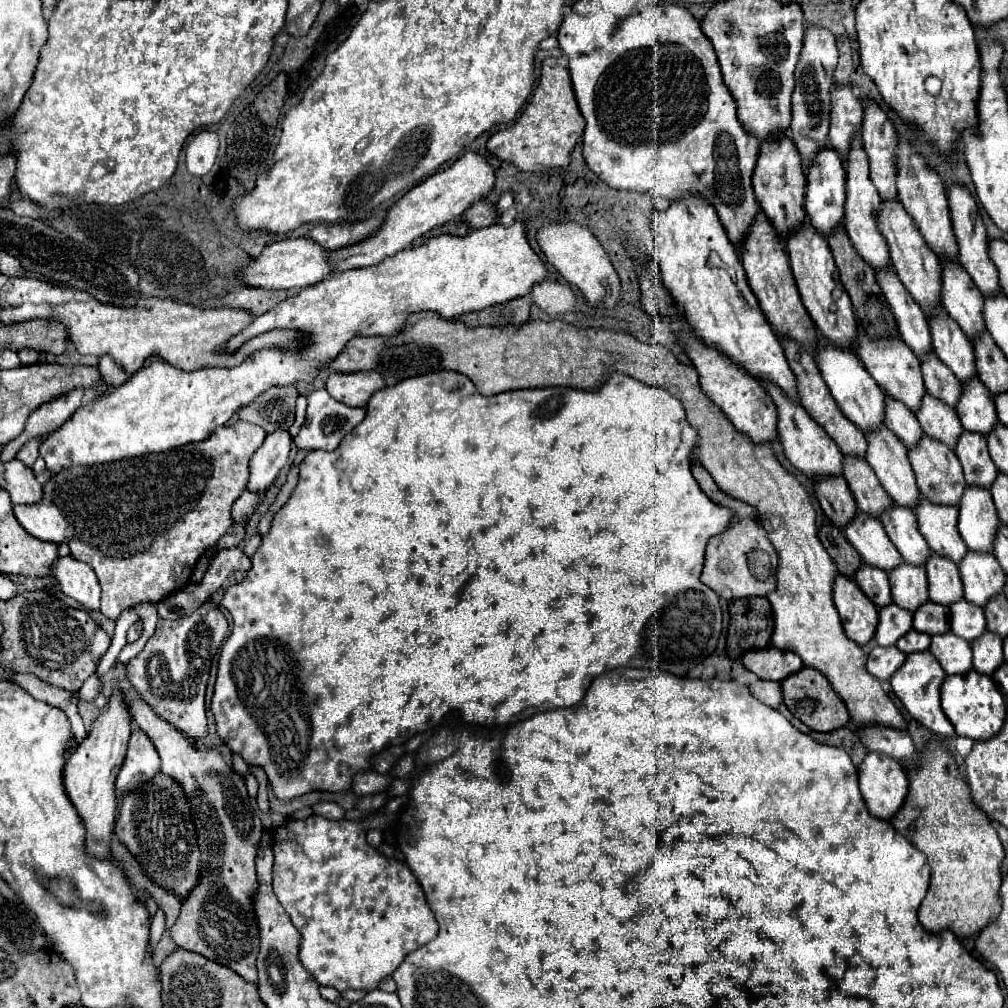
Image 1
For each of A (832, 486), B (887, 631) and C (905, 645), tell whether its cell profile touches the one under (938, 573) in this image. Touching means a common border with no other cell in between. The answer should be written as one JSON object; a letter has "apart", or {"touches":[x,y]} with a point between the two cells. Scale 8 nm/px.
{"A":"apart","B":"apart","C":"apart"}

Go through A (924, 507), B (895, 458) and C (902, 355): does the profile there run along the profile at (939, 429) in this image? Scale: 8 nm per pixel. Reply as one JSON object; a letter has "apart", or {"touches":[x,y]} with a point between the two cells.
{"A":"apart","B":"apart","C":{"touches":[922,403]}}

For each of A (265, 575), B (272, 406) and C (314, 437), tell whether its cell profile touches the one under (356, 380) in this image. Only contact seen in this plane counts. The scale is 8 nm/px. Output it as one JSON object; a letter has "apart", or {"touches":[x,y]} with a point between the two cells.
{"A":{"touches":[373,394]},"B":"apart","C":{"touches":[340,401]}}

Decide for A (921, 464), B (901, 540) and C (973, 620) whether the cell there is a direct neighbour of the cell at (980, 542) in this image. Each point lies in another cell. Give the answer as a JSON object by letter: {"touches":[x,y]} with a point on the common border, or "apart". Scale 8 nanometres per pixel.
{"A":{"touches":[962,495]},"B":"apart","C":"apart"}

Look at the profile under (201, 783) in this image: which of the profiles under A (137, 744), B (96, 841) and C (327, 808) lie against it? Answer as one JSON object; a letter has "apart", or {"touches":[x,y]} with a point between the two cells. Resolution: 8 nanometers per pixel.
{"A":{"touches":[153,747]},"B":{"touches":[129,711]},"C":"apart"}

